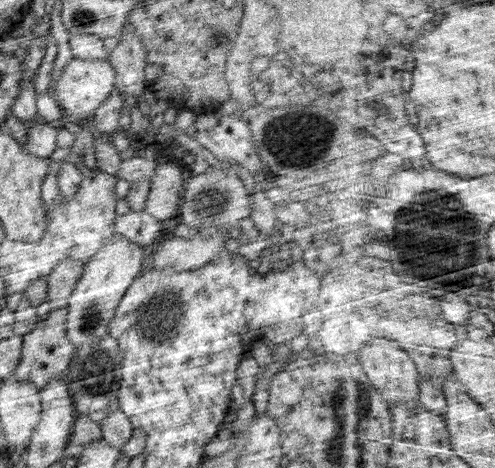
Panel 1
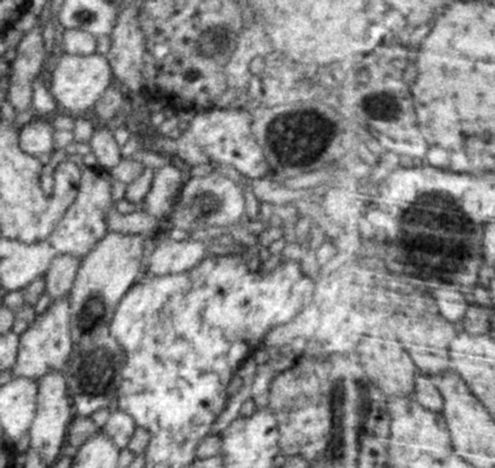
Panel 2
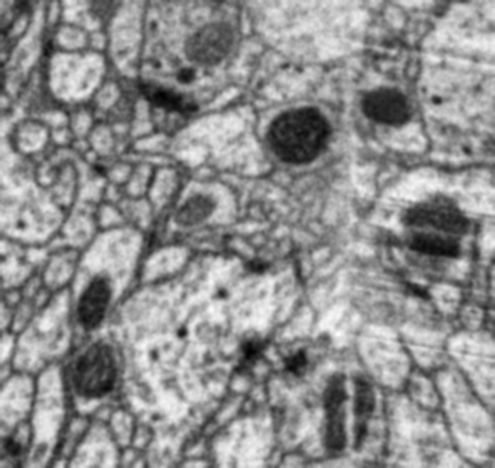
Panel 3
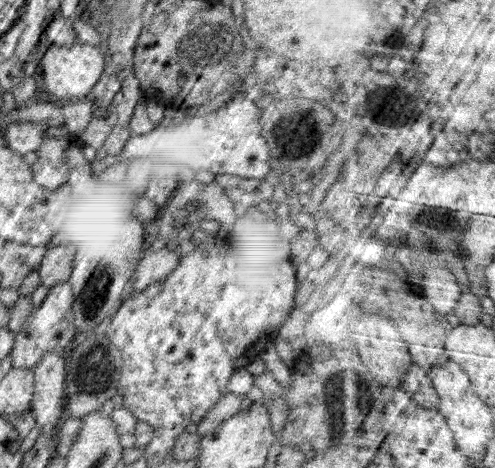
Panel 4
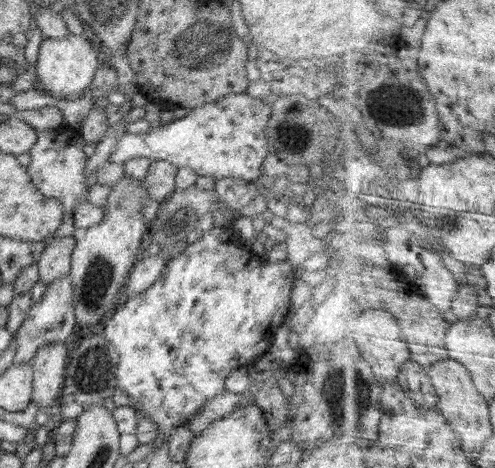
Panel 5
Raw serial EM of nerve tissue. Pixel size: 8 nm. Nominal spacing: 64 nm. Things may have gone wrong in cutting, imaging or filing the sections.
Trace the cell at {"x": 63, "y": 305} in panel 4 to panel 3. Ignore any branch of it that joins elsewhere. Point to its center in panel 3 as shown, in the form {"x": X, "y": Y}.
{"x": 49, "y": 336}

